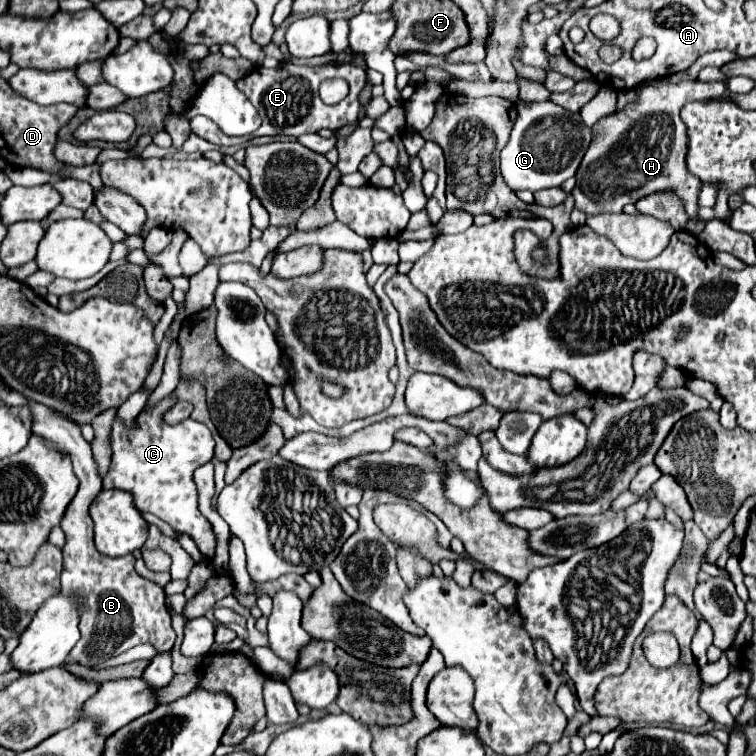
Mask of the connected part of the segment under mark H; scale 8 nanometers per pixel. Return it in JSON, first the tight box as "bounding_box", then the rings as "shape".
{"bounding_box":[572,78,724,236],"shape":[[[668,78],[662,80],[648,80],[636,86],[638,98],[630,104],[626,104],[622,110],[616,114],[600,118],[592,130],[594,130],[594,140],[588,148],[588,152],[582,158],[582,164],[576,172],[576,186],[572,190],[572,196],[576,198],[576,208],[586,212],[588,216],[592,214],[602,214],[602,212],[622,212],[626,204],[634,204],[636,198],[644,198],[646,194],[652,194],[656,190],[676,190],[686,204],[688,212],[688,224],[684,226],[686,232],[692,232],[692,236],[700,236],[704,230],[706,222],[700,220],[698,216],[698,194],[702,188],[700,178],[688,174],[686,168],[686,154],[688,154],[688,136],[686,136],[686,126],[680,118],[680,110],[686,102],[692,100],[706,100],[706,98],[716,98],[724,94],[724,84],[720,82],[670,82]]]}

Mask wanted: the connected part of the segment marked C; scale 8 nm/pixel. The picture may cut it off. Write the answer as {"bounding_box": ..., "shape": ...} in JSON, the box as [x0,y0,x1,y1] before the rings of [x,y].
{"bounding_box":[104,400,216,560],"shape":[[[166,400],[142,410],[136,418],[136,428],[124,426],[120,418],[114,418],[110,430],[110,468],[104,476],[104,490],[126,490],[134,494],[136,506],[142,512],[150,512],[168,522],[174,530],[188,534],[206,560],[214,558],[216,534],[212,524],[198,510],[198,488],[192,474],[198,466],[206,464],[214,456],[214,438],[210,430],[194,420],[184,420],[176,426],[166,424],[164,418]]]}

